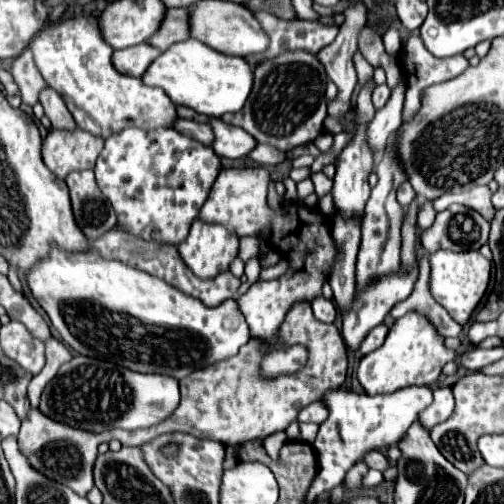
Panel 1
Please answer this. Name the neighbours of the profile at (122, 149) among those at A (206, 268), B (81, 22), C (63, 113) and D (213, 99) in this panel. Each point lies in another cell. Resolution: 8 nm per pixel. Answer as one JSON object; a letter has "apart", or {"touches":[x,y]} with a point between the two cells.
{"A":{"touches":[188,231]},"B":{"touches":[138,126]},"C":"apart","D":"apart"}

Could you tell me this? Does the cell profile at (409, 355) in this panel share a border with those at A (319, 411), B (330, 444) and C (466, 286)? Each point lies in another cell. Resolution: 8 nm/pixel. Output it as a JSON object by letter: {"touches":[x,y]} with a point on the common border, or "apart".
{"A":"apart","B":{"touches":[396,390]},"C":"apart"}

